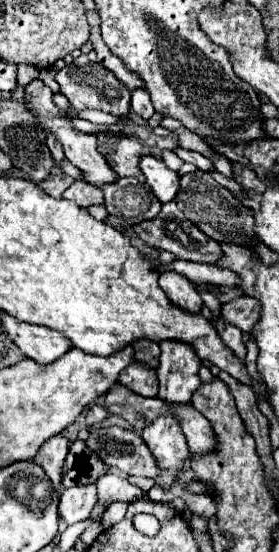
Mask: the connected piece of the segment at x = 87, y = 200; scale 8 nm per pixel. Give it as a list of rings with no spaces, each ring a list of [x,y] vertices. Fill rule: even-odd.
[[[76,180],[76,182],[62,194],[62,198],[74,200],[74,202],[76,202],[78,206],[82,206],[82,208],[88,208],[88,206],[92,206],[92,204],[96,204],[96,206],[104,204],[102,190],[96,188],[96,186],[92,186],[92,184],[88,184],[88,182],[84,182],[84,180]]]

